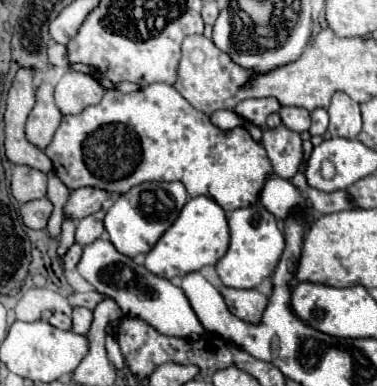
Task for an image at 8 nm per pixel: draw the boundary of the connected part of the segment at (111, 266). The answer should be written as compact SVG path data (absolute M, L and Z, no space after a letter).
M97 239L91 245L83 247L83 257L77 265L77 271L101 293L113 299L121 311L129 317L139 317L151 325L161 335L181 337L187 341L197 341L203 335L203 327L181 287L173 285L165 277L157 277L147 271L143 265L133 263L131 257L119 253L109 239Z

